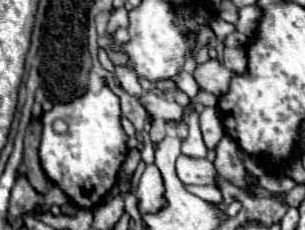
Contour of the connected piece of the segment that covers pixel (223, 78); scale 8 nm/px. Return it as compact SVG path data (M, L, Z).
M208 59L206 63L208 63L206 69L202 63L196 67L194 79L200 89L206 89L206 91L214 93L216 97L220 97L224 91L228 91L232 71L228 67L224 67L220 59Z

